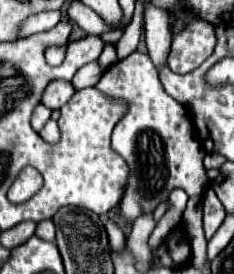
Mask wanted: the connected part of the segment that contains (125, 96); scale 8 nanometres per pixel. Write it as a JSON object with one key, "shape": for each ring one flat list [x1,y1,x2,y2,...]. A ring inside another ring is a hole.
{"shape":[[135,51,105,69,95,89,99,89,109,99,127,103,127,113,119,119,111,135,113,149,129,165,129,179,119,201,121,219,131,225,137,217,153,213,155,207,165,201,177,187,181,187,189,197,201,195,205,191,205,151,195,137,193,121,183,105,163,89,157,67,147,53]]}

